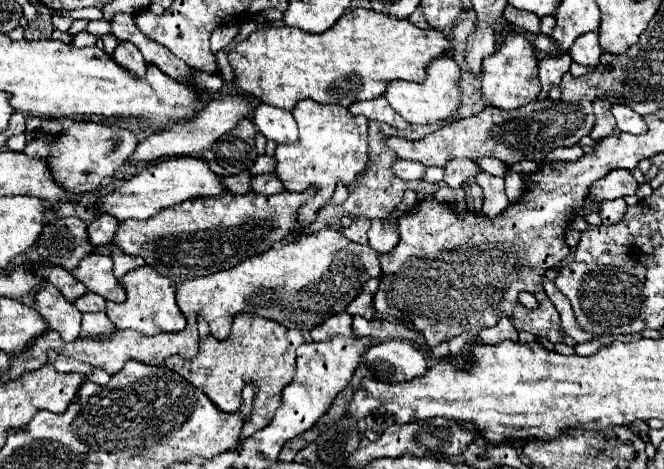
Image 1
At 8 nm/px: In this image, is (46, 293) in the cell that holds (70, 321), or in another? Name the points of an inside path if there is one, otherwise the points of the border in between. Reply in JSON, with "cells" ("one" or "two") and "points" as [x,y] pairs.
{"cells":"one","points":[[43,309]]}

